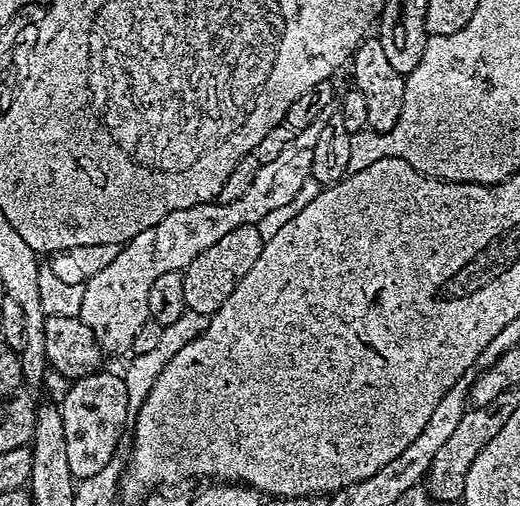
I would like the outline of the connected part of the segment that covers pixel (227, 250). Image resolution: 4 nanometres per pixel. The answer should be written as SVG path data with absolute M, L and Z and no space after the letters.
M241 225L225 233L221 241L209 245L205 253L197 253L191 264L182 270L185 281L185 305L188 311L210 317L217 309L221 309L221 305L229 301L229 293L237 289L241 277L245 277L245 273L249 273L249 269L257 265L257 257L261 257L264 242L258 226Z

